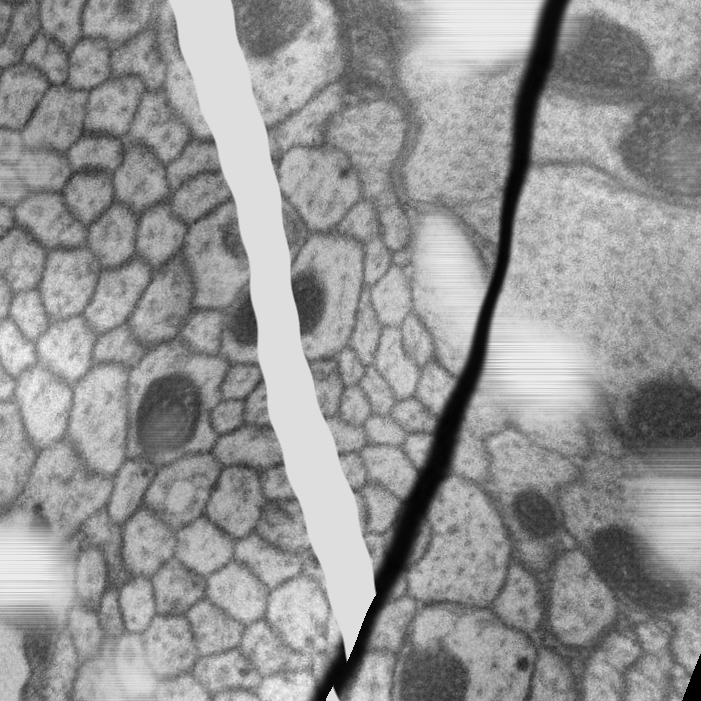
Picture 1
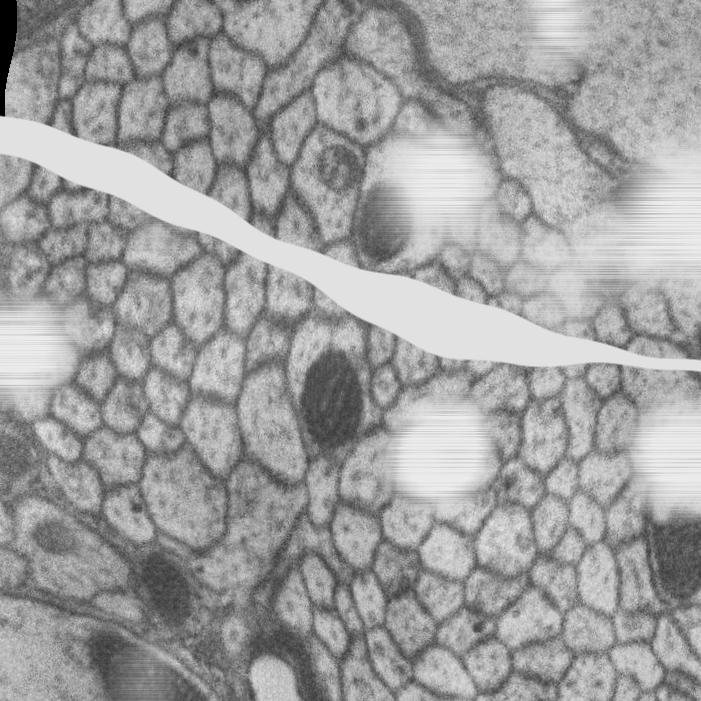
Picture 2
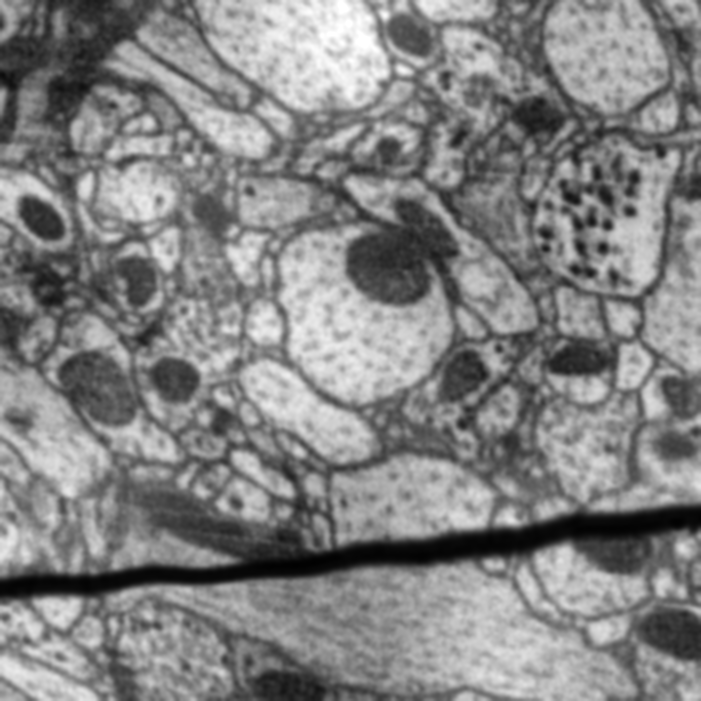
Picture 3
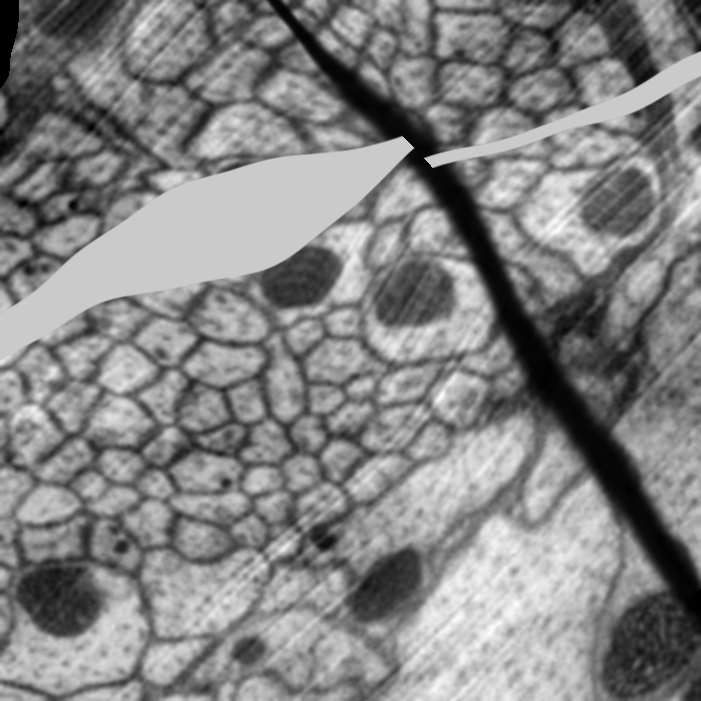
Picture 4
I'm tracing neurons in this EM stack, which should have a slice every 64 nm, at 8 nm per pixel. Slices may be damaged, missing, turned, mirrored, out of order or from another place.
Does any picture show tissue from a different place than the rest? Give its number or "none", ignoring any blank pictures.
3

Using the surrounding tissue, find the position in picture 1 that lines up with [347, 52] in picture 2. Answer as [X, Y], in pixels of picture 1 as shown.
[335, 133]

